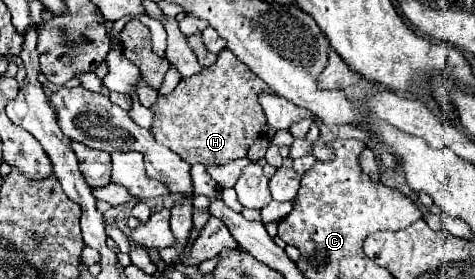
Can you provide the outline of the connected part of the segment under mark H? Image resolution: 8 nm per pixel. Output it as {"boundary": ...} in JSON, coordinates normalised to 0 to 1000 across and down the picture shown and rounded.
{"boundary":[[[465,179],[453,229],[385,280],[360,337],[331,351],[318,380],[318,480],[398,588],[469,595],[486,573],[516,566],[533,509],[554,487],[558,409],[545,373],[545,337],[554,330],[579,337],[482,179]]]}

